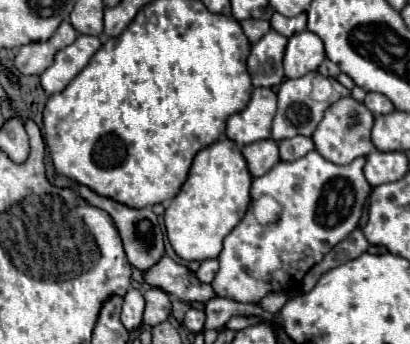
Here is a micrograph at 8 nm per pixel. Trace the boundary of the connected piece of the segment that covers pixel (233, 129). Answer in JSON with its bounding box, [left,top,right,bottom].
[226,88,276,146]

